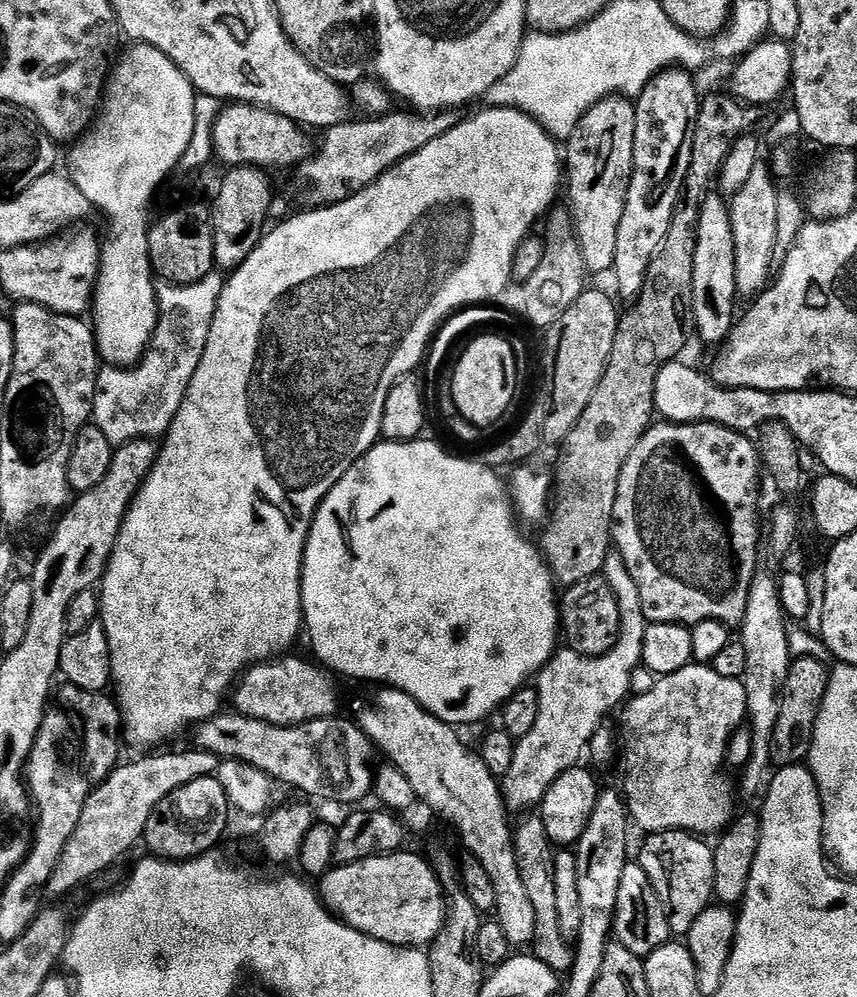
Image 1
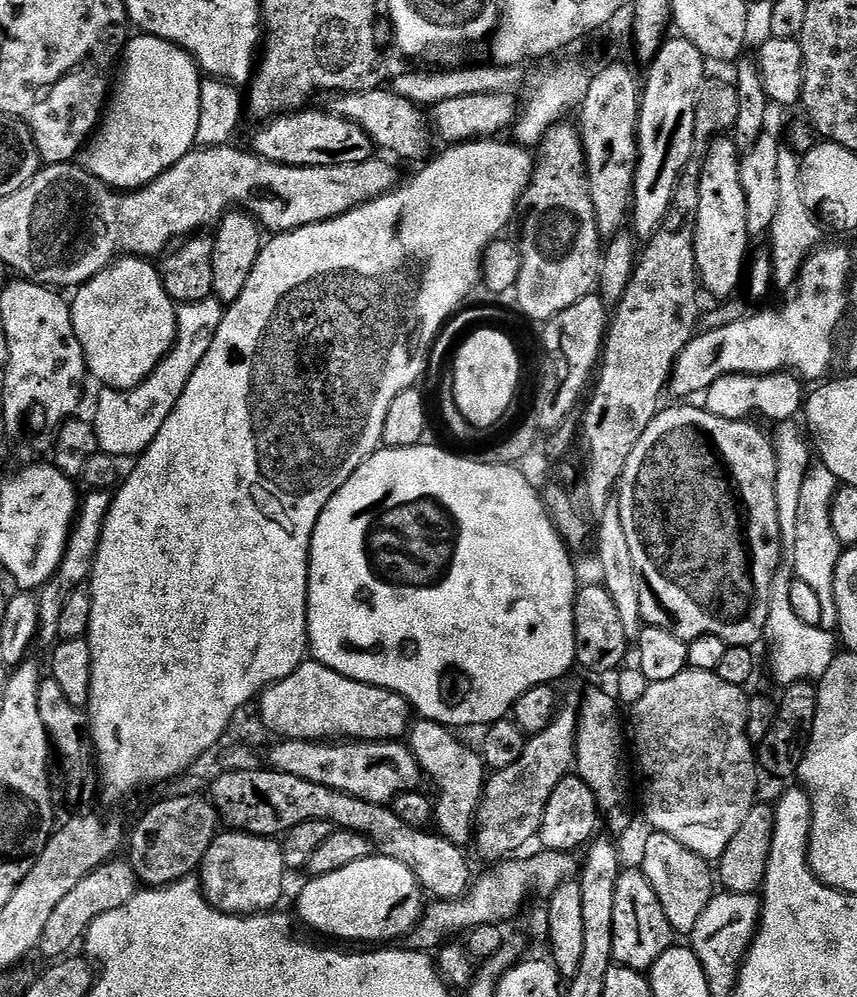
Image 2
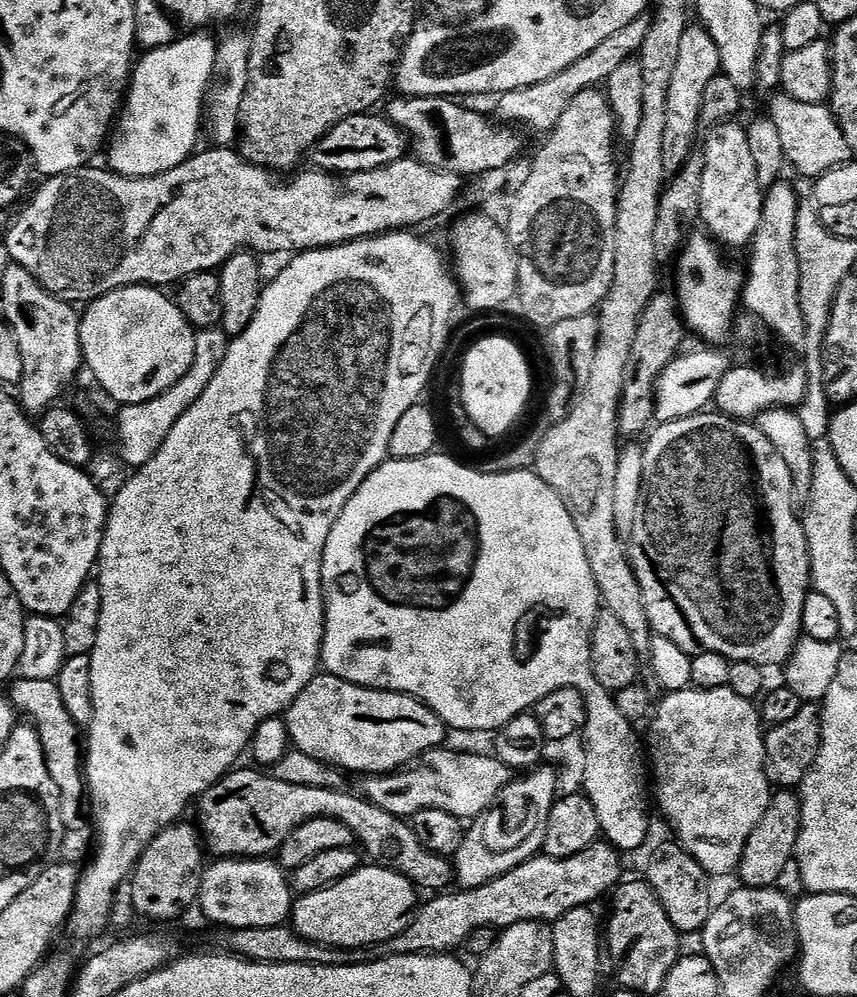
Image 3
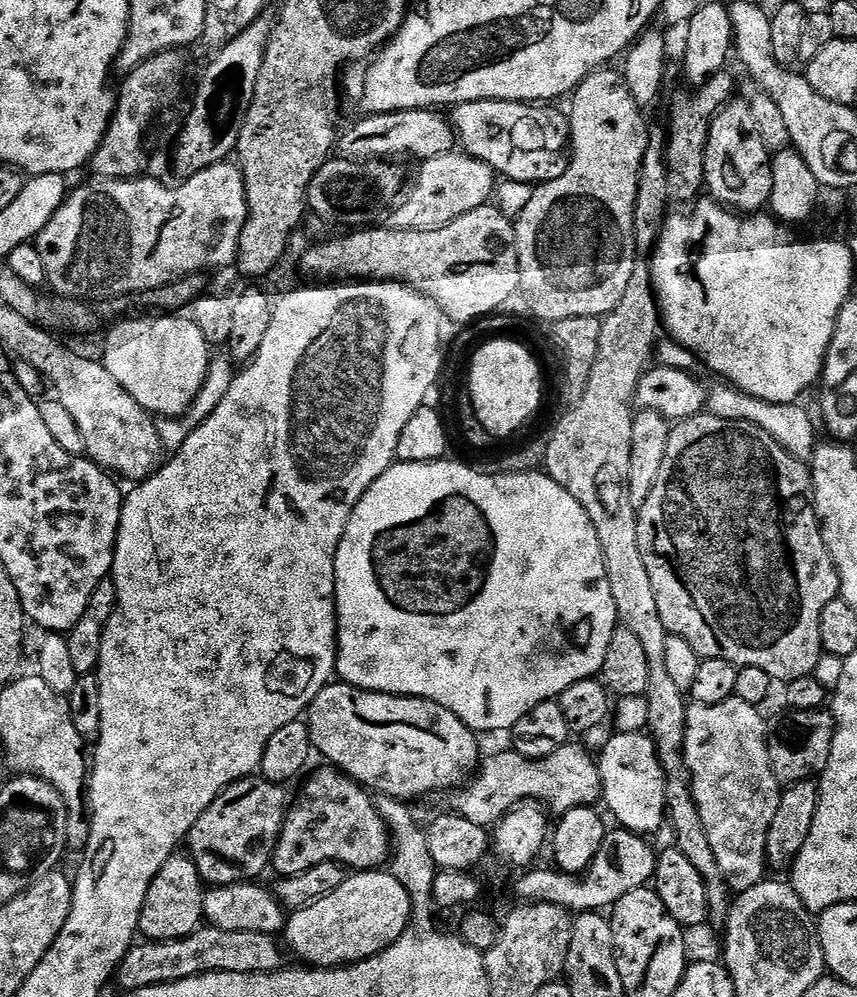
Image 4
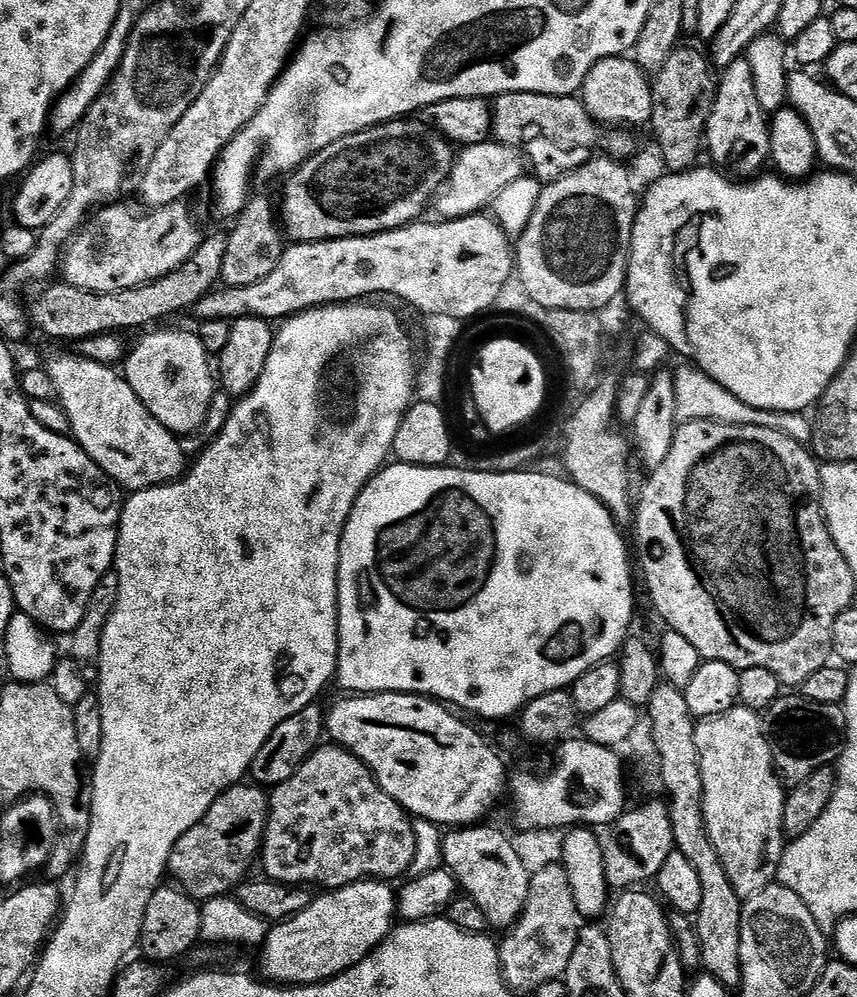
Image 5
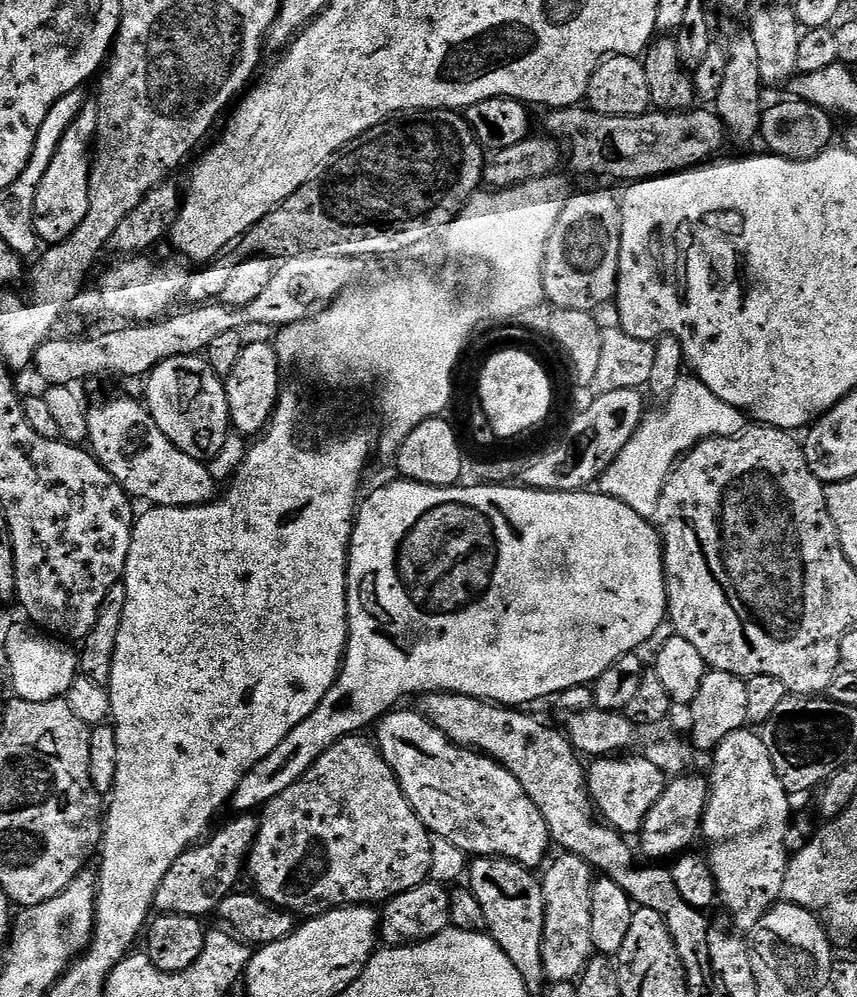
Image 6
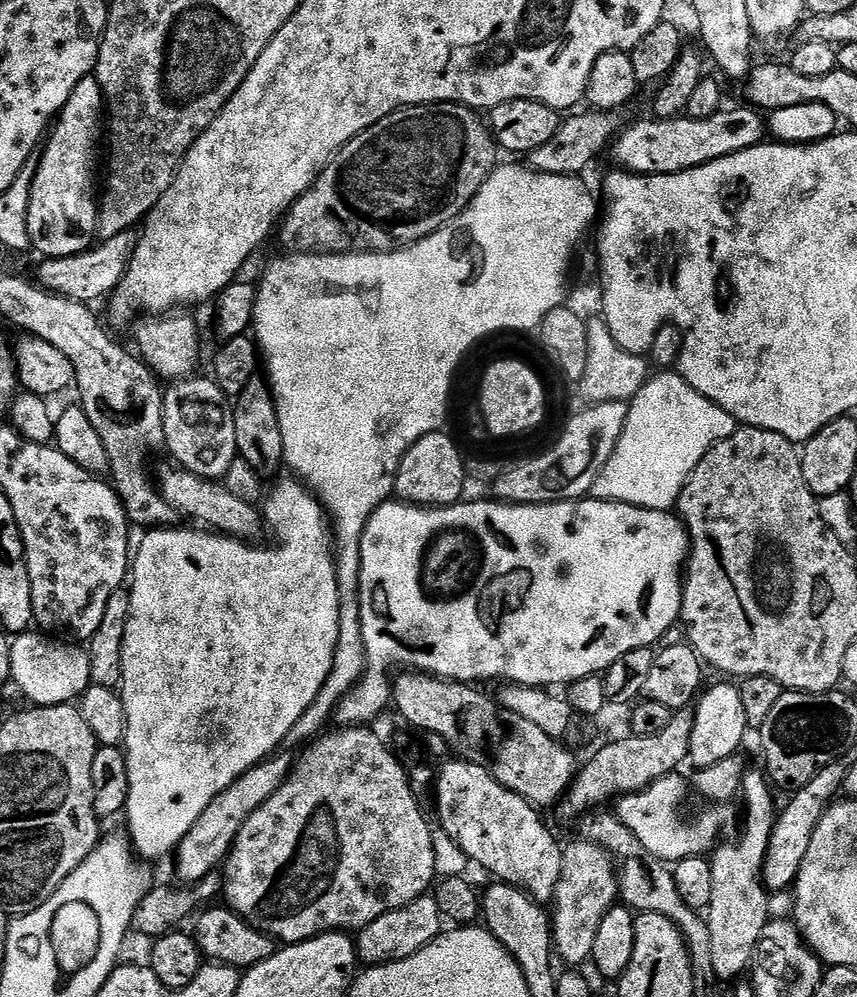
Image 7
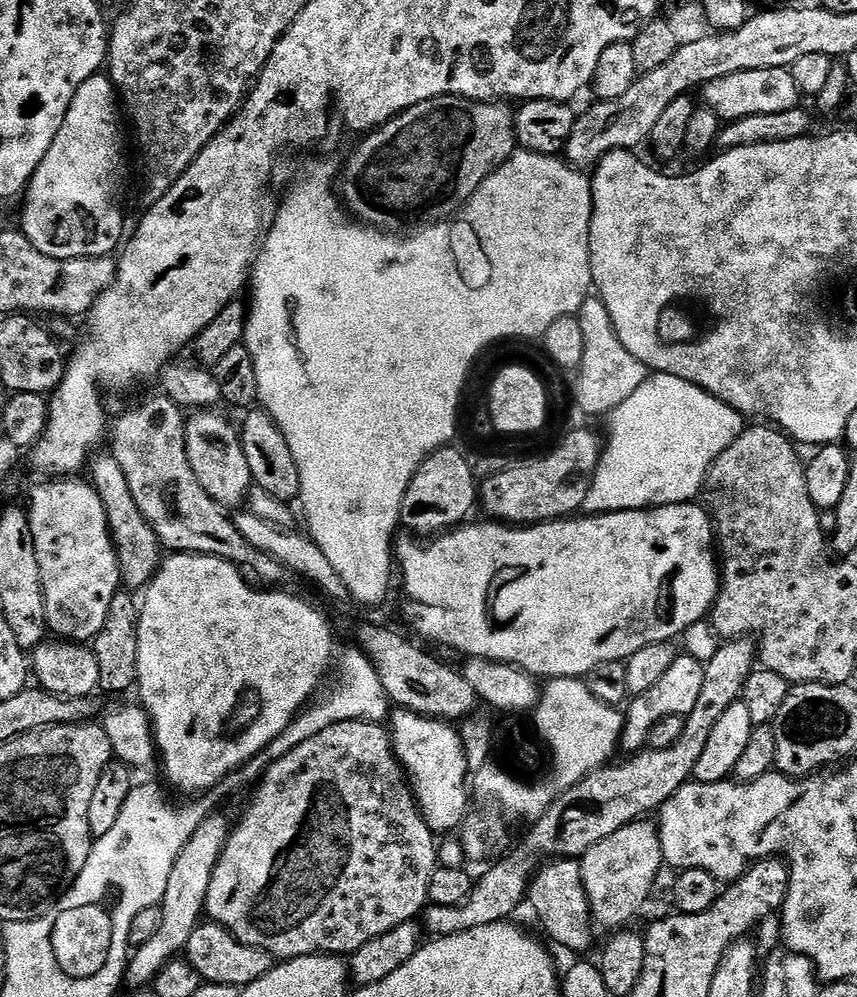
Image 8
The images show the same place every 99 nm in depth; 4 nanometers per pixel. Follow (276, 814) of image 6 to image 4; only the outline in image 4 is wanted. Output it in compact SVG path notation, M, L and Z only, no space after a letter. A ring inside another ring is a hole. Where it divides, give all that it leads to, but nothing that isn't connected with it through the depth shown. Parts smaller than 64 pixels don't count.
M323 767L305 782L300 797L297 800L295 797L294 803L288 809L288 816L284 820L272 855L271 867L274 872L276 868L277 877L301 876L306 870L310 870L310 866L319 866L322 862L338 862L349 870L380 870L389 863L393 855L393 837L381 814L375 809L369 791L339 768Z

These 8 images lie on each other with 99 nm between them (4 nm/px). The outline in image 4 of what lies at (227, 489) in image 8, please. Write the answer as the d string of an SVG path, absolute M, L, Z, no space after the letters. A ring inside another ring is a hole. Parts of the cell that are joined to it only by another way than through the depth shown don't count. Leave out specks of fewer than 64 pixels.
M142 314L140 318L130 316L111 325L104 342L103 363L112 373L114 382L138 402L148 413L156 418L180 418L187 413L194 402L198 390L202 388L208 377L205 367L210 360L210 345L201 332L200 325L191 317L182 314Z

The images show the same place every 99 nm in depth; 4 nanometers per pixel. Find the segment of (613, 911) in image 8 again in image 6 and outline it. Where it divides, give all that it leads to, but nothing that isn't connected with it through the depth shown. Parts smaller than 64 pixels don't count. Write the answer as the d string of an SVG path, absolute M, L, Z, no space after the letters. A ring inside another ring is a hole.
M560 854L560 857L553 862L552 865L547 865L548 873L542 876L542 887L544 889L544 974L549 981L575 981L577 977L584 971L585 964L592 959L594 949L592 946L592 939L590 938L590 906L592 905L592 886L594 883L593 869L589 868L588 863L580 856L570 856L567 854Z

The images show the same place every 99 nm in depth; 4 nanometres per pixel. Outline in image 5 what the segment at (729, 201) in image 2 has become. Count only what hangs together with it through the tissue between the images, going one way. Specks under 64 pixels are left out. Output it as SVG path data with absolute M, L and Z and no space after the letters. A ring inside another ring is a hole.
M746 58L735 60L719 73L716 97L706 125L706 152L712 155L711 163L732 178L752 178L765 171L771 150L768 137L769 117L758 102L754 90L754 74Z

